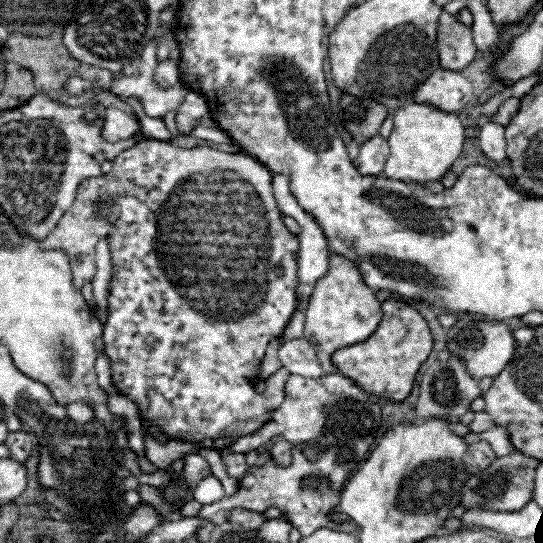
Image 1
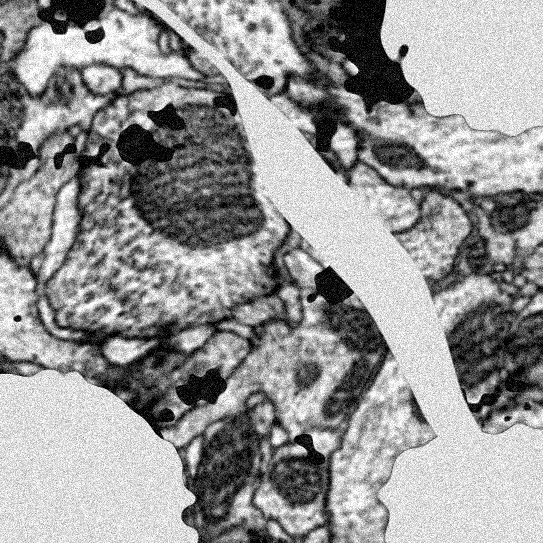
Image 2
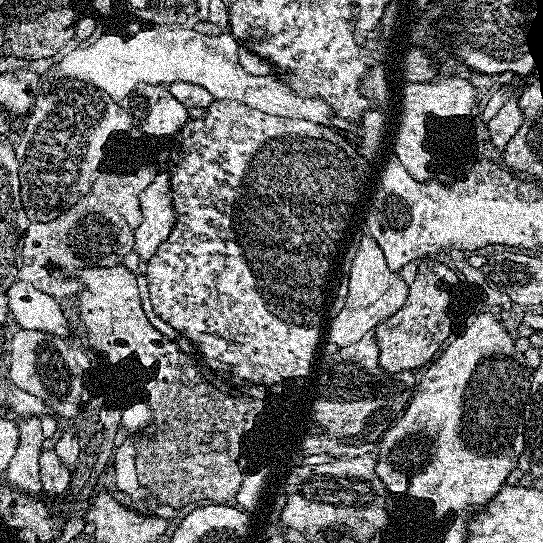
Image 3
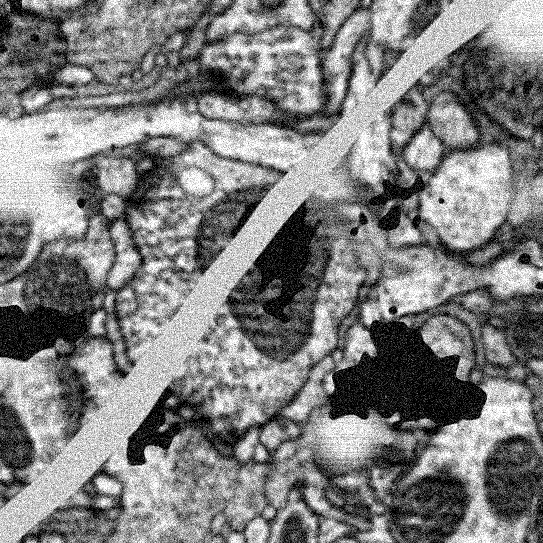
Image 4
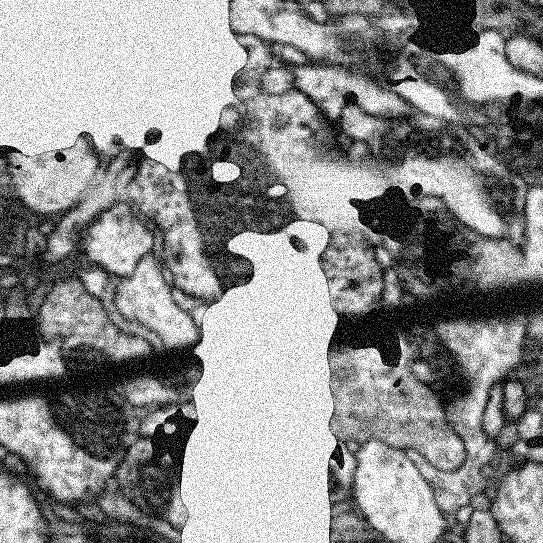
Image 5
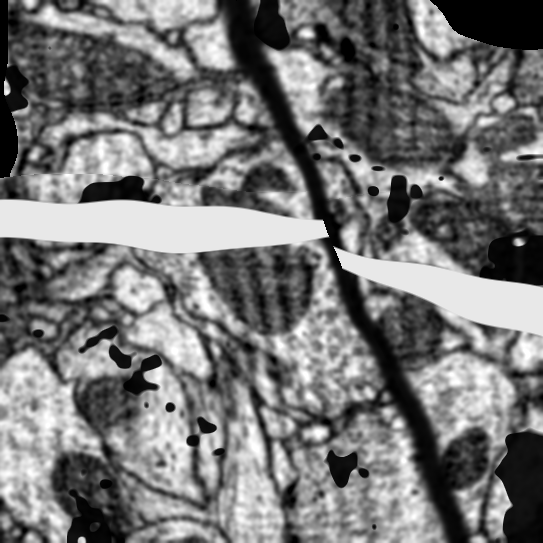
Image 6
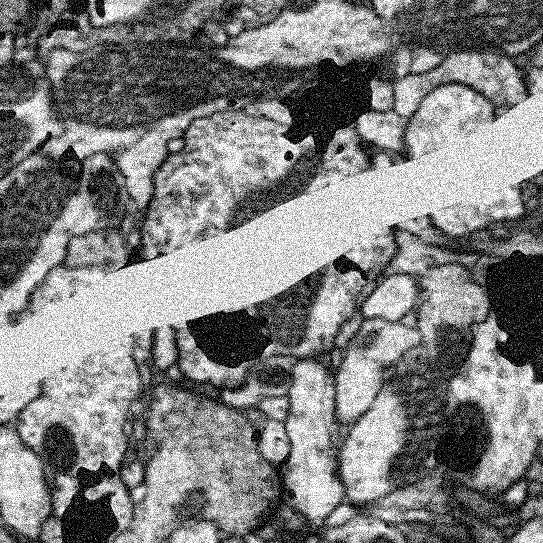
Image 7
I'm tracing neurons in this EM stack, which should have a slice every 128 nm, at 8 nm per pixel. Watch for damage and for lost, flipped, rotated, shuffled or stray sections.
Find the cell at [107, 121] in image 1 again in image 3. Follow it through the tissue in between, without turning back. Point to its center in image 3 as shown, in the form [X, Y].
[191, 95]

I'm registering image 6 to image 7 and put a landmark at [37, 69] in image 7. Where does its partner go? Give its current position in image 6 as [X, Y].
[503, 125]

